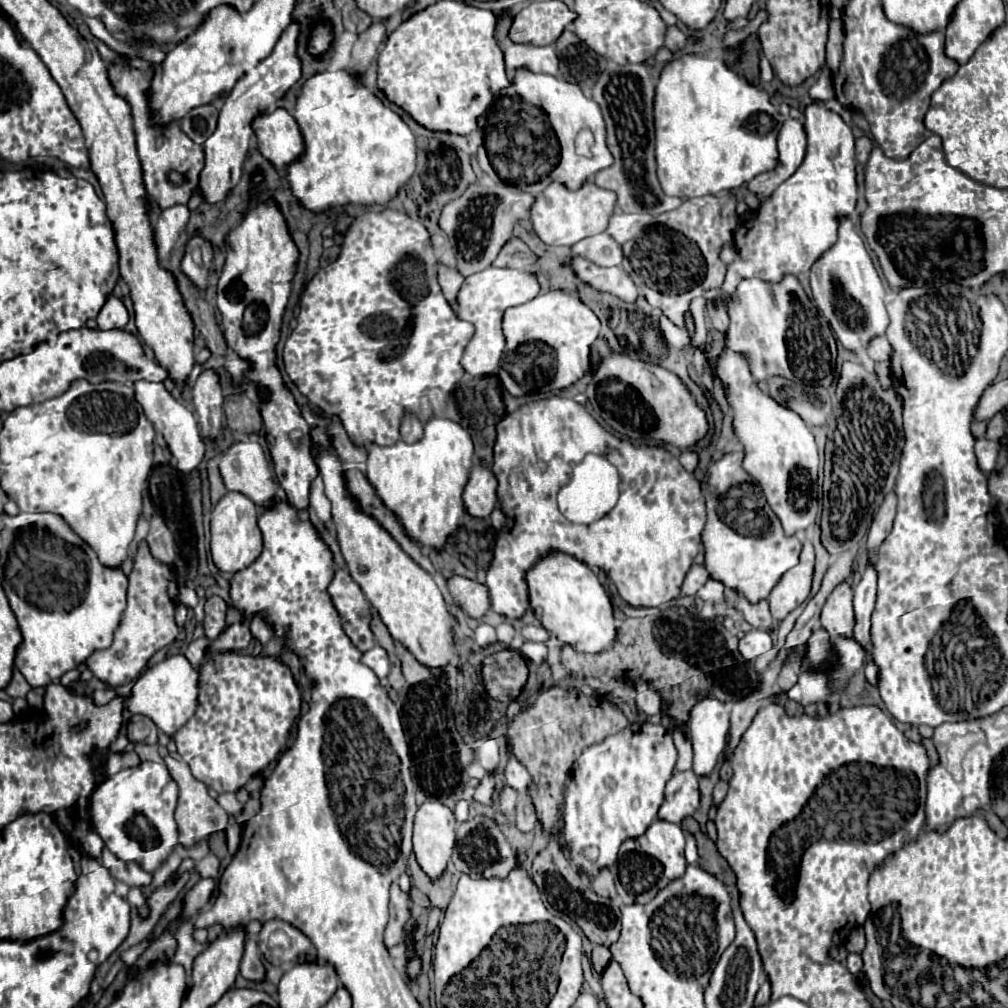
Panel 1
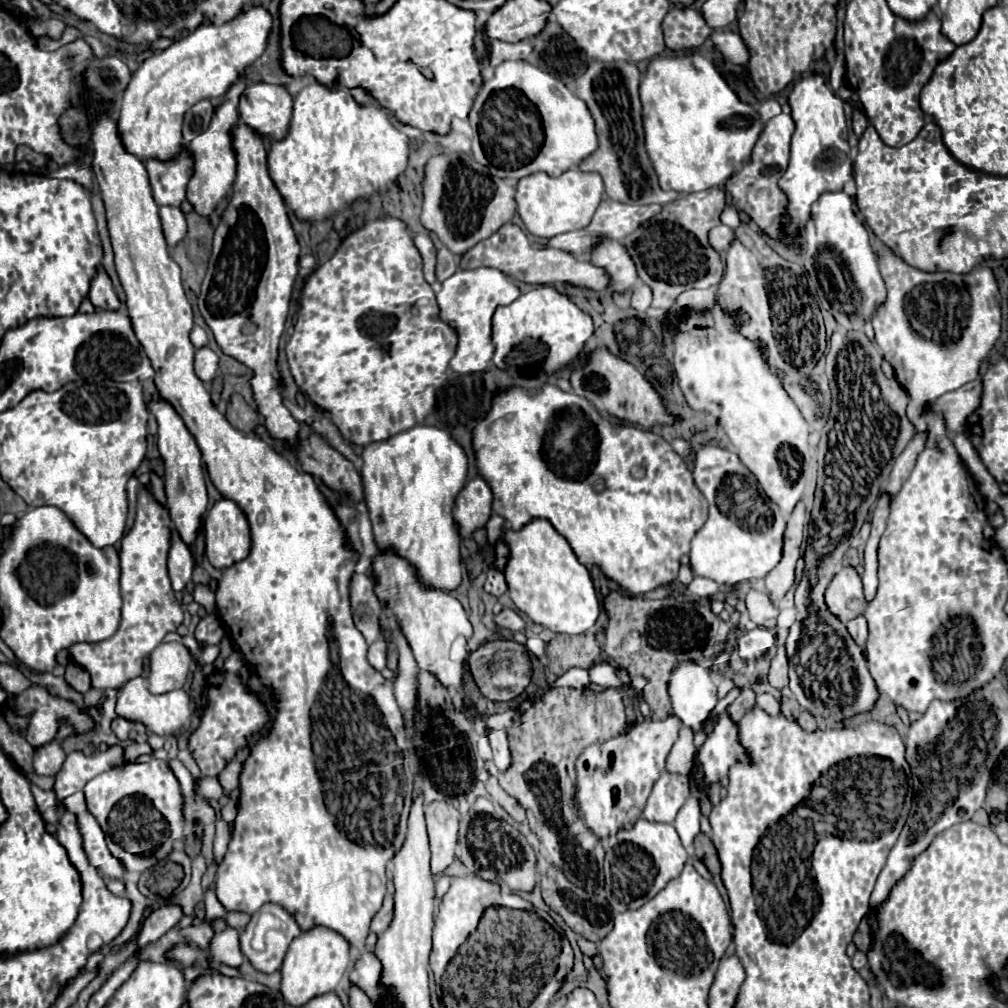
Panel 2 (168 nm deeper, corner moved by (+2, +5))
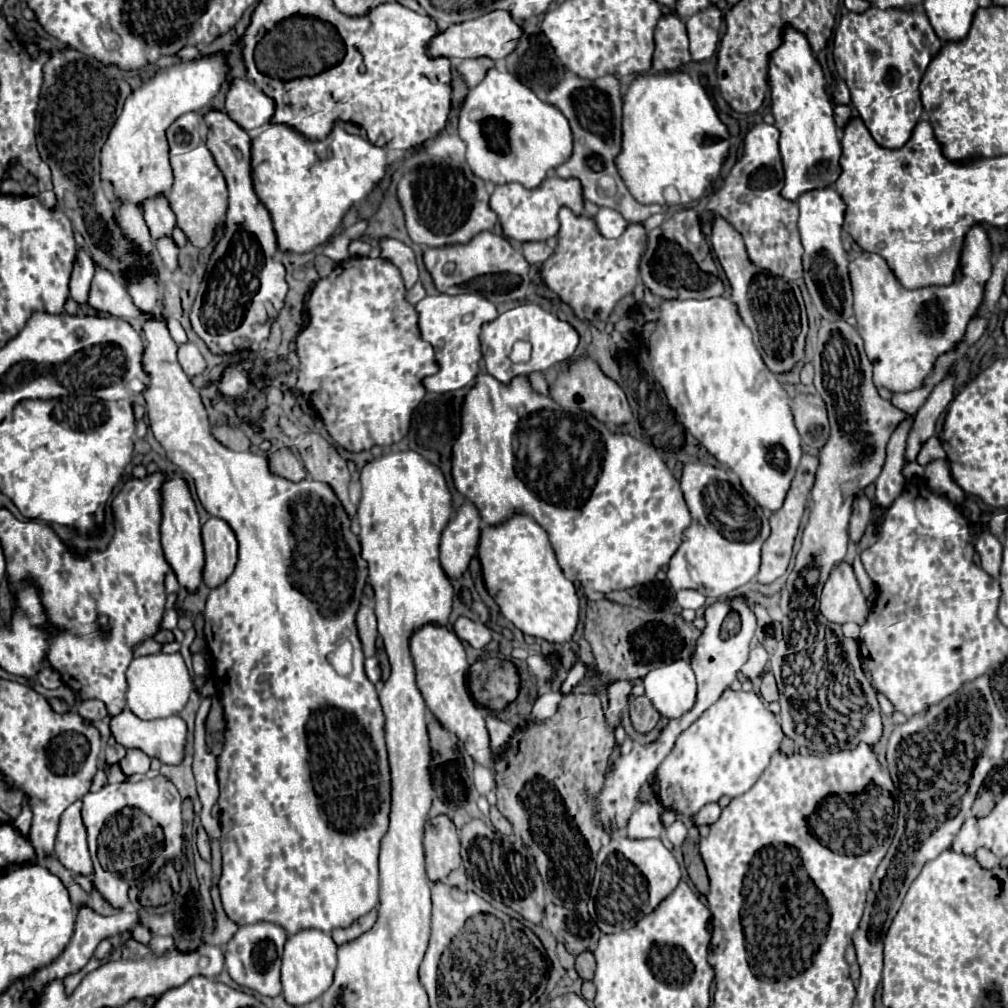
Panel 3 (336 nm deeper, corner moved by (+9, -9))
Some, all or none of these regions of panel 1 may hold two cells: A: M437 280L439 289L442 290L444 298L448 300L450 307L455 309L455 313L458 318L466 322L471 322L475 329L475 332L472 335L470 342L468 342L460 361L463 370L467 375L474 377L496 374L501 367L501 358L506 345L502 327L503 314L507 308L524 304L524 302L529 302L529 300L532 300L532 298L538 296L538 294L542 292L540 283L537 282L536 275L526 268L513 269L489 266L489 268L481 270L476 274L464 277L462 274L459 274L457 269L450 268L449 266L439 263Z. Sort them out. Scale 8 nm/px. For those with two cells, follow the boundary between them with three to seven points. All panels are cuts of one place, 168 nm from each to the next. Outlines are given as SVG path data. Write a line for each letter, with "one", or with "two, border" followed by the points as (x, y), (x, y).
A: two, border (464, 277), (455, 295), (454, 307)

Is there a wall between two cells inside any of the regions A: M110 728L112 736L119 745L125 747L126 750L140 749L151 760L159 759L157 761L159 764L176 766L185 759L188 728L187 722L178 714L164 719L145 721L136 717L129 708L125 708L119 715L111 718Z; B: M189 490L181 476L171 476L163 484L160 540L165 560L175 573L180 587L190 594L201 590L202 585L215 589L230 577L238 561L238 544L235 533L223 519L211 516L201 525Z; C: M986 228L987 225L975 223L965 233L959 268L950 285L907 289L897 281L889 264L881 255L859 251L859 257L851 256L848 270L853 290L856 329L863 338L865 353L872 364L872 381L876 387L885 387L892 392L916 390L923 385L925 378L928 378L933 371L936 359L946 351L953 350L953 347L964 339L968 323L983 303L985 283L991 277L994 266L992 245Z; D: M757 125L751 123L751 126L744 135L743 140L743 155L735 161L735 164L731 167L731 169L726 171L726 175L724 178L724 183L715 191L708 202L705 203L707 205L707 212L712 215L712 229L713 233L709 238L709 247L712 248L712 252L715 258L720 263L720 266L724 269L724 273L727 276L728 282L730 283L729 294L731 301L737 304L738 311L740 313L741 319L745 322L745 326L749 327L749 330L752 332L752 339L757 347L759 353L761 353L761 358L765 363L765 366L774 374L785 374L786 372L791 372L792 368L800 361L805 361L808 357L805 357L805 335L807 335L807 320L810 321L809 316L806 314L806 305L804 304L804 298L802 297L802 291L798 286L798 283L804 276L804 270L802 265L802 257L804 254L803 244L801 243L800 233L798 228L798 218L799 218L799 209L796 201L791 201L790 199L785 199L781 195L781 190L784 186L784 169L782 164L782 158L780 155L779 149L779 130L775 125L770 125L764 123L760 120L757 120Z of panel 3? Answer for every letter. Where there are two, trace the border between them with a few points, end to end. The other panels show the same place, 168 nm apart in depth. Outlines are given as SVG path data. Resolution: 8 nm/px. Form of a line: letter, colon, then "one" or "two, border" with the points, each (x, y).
A: one
B: two, border (202, 525), (200, 527), (200, 539), (204, 560), (201, 582), (203, 584)
C: one
D: two, border (712, 215), (720, 214), (740, 234), (746, 255), (754, 264), (796, 282)

